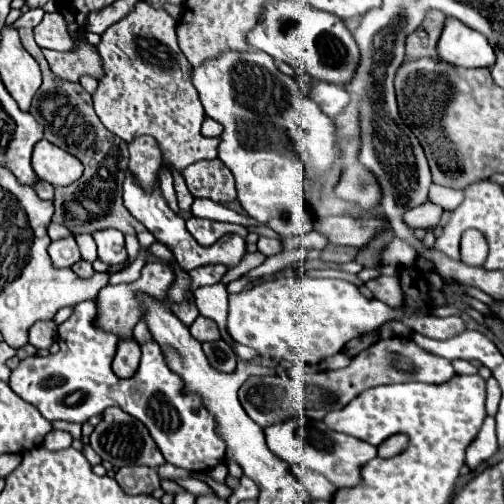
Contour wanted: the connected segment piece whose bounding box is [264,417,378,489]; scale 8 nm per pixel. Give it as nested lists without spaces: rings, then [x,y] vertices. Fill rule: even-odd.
[[[292,417],[284,423],[266,427],[264,435],[270,451],[276,457],[286,461],[288,465],[298,463],[314,473],[324,475],[336,489],[348,489],[360,485],[362,483],[360,467],[364,467],[364,463],[368,463],[378,455],[374,445],[338,431],[330,431],[322,421],[314,421],[308,417]]]

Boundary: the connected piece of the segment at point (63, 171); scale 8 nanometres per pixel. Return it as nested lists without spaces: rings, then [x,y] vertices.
[[[42,139],[32,151],[32,169],[40,179],[52,183],[54,187],[62,187],[80,179],[84,165],[74,155]]]

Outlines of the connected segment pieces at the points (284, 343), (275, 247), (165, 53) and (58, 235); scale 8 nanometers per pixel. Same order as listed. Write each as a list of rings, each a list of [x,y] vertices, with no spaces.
[[[280,277],[252,289],[228,295],[226,331],[232,339],[252,347],[260,357],[318,363],[346,345],[352,337],[378,329],[396,313],[376,299],[366,299],[356,285],[342,279]]]
[[[261,236],[257,241],[258,250],[267,257],[280,253],[283,250],[282,244],[277,238]]]
[[[140,1],[128,17],[114,23],[102,33],[98,53],[102,57],[106,75],[104,79],[100,79],[100,85],[92,95],[92,99],[94,99],[94,111],[108,131],[112,131],[114,135],[118,135],[128,143],[132,143],[132,139],[140,135],[152,135],[162,151],[164,167],[172,167],[178,173],[182,173],[188,165],[196,161],[216,159],[216,147],[220,145],[220,141],[218,137],[208,139],[200,133],[200,125],[204,121],[204,109],[190,77],[192,65],[178,47],[176,21],[166,11],[152,9],[148,3]]]
[[[50,223],[50,225],[48,225],[48,235],[50,235],[52,241],[58,241],[58,239],[62,239],[62,237],[70,237],[70,235],[74,235],[74,233],[68,231],[68,227],[64,227],[64,225]]]

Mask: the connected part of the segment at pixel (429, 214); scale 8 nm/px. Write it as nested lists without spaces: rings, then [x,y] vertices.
[[[432,201],[420,205],[420,207],[414,207],[410,211],[404,213],[404,221],[410,225],[410,227],[422,227],[422,229],[428,229],[428,227],[436,227],[440,223],[440,217],[442,217],[444,209]]]

